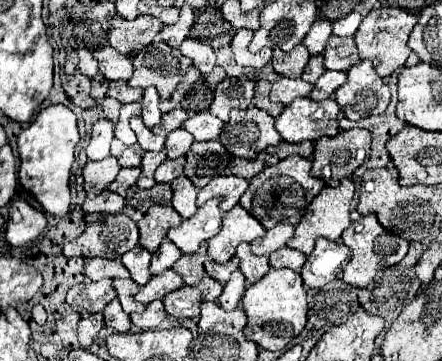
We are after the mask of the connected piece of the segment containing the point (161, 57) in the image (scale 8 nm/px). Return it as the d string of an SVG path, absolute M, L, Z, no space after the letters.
M153 41L147 49L133 57L135 73L127 81L131 87L157 87L161 99L167 99L181 81L183 73L191 67L191 61L181 55L179 49L171 49L163 41Z

